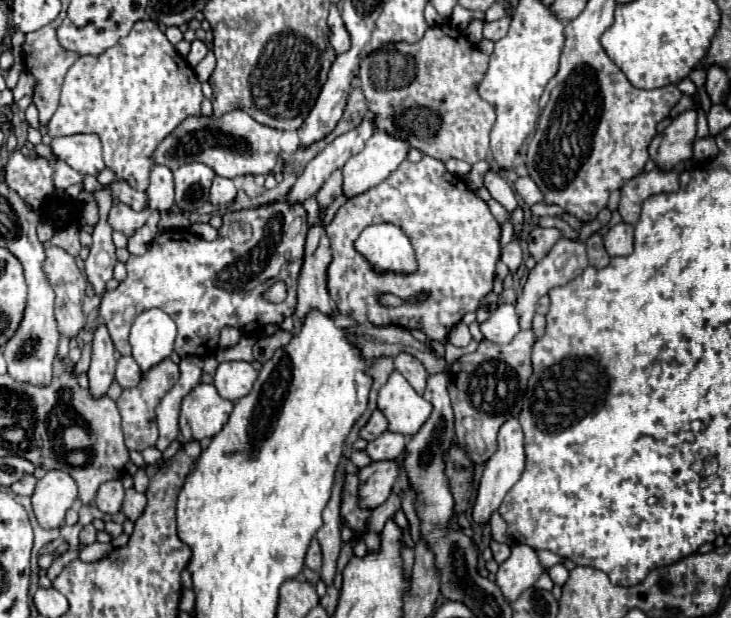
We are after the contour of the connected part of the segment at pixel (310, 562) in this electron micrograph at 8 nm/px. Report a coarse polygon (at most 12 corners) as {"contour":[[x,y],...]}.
{"contour":[[313,538],[305,556],[305,566],[321,570],[321,548]]}

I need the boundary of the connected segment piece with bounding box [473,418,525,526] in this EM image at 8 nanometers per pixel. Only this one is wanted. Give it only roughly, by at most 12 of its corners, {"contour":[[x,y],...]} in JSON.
{"contour":[[517,418],[499,430],[499,448],[487,460],[473,522],[489,524],[525,468]]}

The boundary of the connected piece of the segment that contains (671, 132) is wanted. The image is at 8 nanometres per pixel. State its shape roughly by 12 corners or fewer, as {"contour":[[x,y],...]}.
{"contour":[[679,114],[649,142],[659,170],[691,158],[697,114]]}

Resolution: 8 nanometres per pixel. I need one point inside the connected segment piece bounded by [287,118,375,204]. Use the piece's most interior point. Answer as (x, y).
(334, 157)

